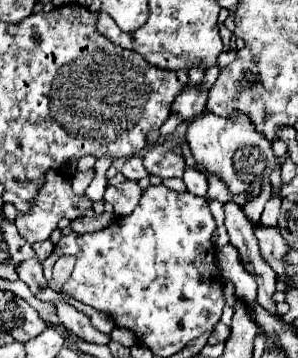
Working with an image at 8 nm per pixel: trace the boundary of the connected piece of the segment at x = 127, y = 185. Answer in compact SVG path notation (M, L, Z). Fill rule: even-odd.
M124 181L120 185L108 185L108 189L104 193L104 201L114 205L116 217L130 215L134 211L134 207L138 205L140 197L142 197L142 189L138 187L136 181Z

